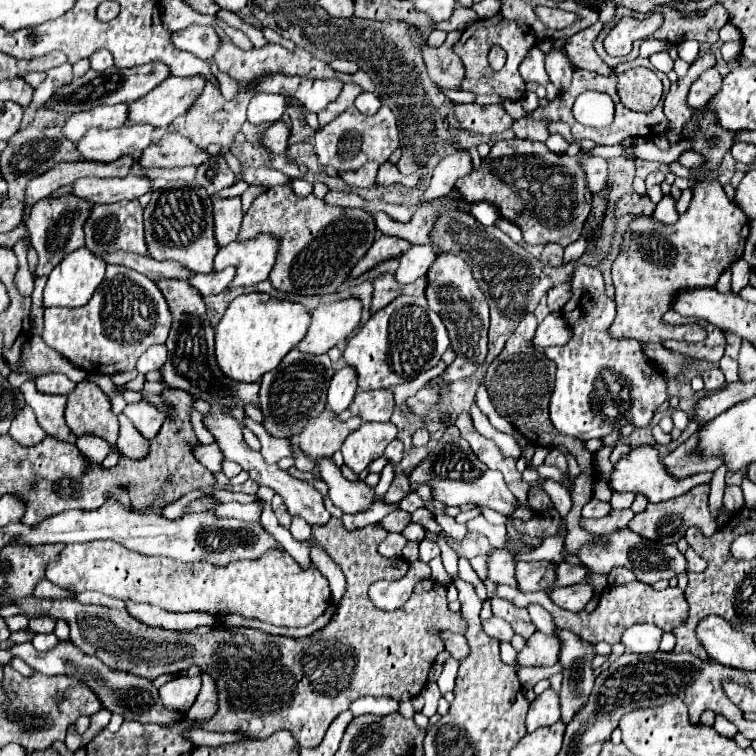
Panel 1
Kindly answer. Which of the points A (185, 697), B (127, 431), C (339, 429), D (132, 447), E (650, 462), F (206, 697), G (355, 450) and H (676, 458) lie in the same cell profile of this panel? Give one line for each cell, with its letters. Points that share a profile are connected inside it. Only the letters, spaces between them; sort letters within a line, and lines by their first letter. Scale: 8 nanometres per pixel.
A
B D
C
E
F
G
H

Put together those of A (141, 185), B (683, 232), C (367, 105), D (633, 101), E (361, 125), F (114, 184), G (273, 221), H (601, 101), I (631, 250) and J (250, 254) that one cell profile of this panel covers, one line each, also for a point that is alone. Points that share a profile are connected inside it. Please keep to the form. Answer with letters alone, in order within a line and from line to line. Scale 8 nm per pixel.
A F
B I
C
D
E
G
H
J

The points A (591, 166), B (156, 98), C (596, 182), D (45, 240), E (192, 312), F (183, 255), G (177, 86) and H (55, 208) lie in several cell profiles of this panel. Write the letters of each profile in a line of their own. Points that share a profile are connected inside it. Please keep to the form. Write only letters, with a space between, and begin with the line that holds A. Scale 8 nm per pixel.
A C
B G
D H
E
F

